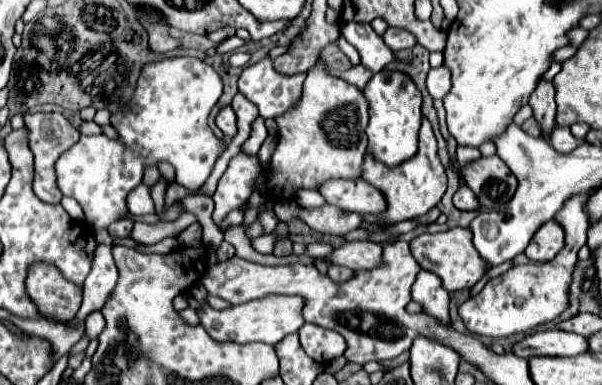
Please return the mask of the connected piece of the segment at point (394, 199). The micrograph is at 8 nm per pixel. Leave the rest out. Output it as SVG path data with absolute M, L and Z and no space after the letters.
M423 117L423 125L419 131L419 149L411 159L407 159L395 167L387 167L381 161L377 161L371 153L367 153L365 163L363 163L363 179L367 183L375 185L377 189L381 189L381 193L385 193L385 197L389 201L389 209L385 213L381 213L381 217L365 217L367 223L375 223L375 221L383 221L385 225L399 223L399 221L407 221L413 217L421 217L431 207L435 207L447 189L447 175L445 175L445 167L437 155L437 139L433 135L429 119Z

